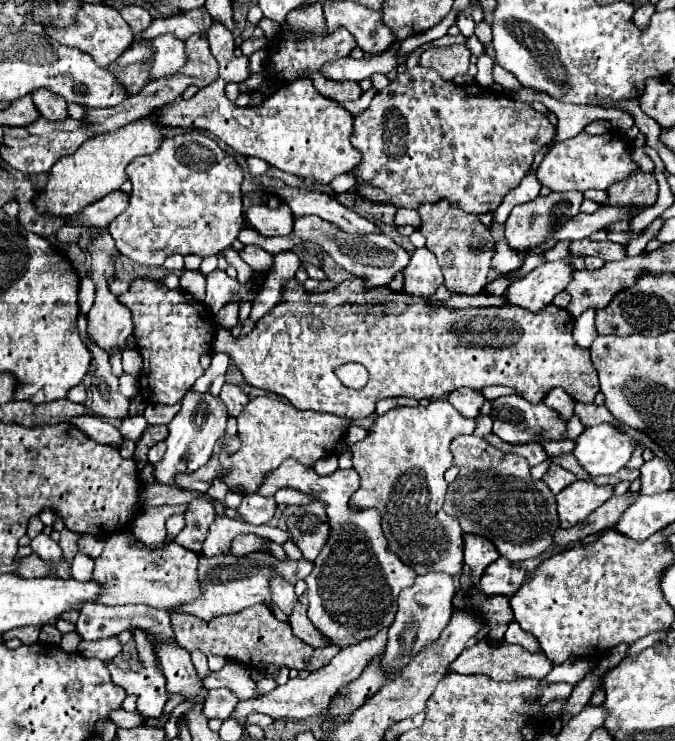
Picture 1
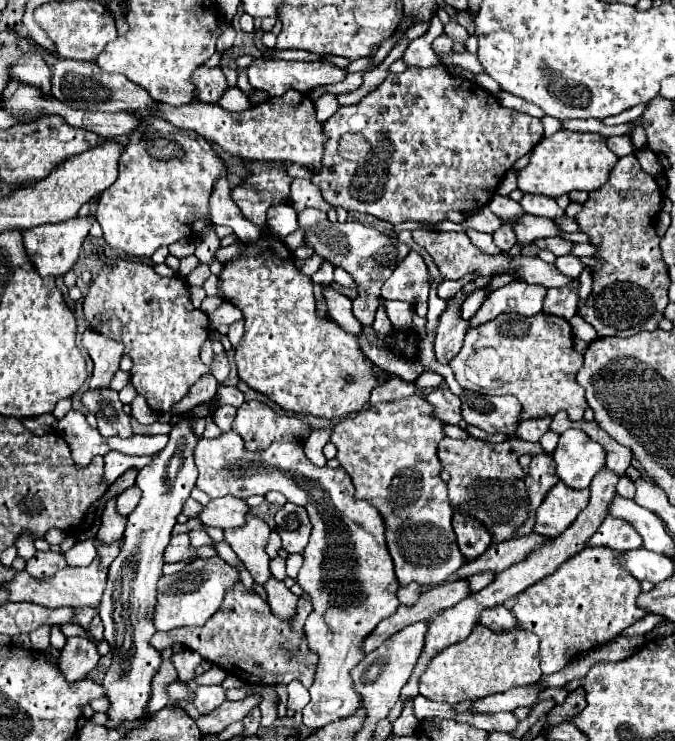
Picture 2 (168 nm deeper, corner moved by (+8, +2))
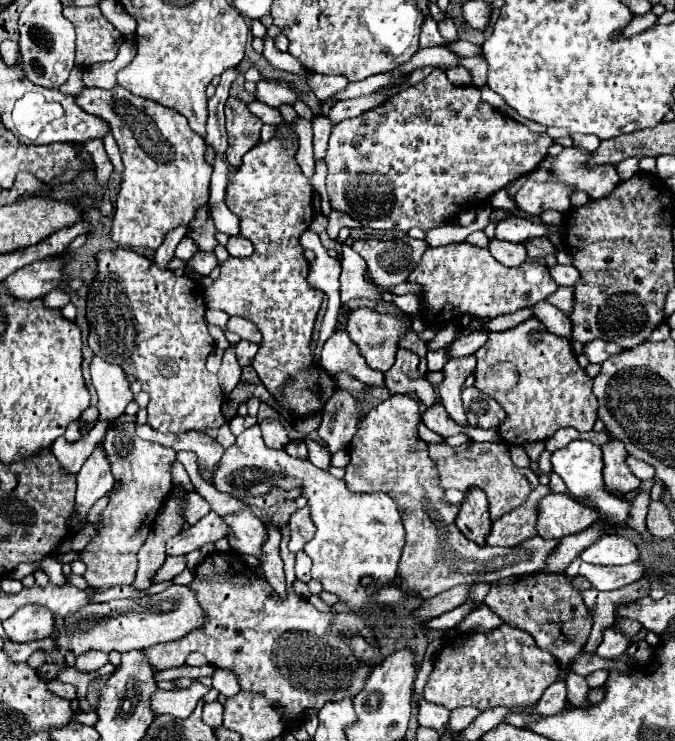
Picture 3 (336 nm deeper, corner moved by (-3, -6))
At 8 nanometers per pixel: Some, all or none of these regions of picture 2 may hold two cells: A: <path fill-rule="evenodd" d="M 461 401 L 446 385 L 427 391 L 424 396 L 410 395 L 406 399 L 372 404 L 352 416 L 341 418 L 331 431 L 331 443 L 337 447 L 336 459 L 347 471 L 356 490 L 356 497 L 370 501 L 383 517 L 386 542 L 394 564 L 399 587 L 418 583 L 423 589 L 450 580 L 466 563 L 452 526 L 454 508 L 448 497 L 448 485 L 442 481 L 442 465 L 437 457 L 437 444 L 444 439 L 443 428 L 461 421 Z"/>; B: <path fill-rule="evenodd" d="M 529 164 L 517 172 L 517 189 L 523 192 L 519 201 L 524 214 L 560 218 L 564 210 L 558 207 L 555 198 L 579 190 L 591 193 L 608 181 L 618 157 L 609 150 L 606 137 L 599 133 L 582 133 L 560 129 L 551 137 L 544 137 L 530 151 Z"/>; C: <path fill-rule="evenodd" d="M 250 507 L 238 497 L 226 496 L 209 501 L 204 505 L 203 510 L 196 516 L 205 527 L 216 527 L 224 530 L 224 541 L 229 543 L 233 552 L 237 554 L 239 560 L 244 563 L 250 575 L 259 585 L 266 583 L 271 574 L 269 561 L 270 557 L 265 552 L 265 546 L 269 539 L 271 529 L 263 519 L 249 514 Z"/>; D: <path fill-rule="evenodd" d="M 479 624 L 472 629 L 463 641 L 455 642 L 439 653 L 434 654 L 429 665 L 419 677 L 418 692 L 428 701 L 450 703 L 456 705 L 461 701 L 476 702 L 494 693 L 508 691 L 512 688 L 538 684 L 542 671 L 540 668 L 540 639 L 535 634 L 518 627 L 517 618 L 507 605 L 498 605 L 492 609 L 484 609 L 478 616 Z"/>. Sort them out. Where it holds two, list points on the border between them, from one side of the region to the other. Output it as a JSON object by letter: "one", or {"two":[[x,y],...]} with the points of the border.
{"A":{"two":[[424,395],[424,398],[429,403],[432,414],[445,425]]},"B":{"two":[[523,194],[541,194],[554,199]]},"C":{"two":[[248,513],[241,526],[223,529]]},"D":{"two":[[479,624],[490,628],[494,632],[502,632],[517,626]]}}

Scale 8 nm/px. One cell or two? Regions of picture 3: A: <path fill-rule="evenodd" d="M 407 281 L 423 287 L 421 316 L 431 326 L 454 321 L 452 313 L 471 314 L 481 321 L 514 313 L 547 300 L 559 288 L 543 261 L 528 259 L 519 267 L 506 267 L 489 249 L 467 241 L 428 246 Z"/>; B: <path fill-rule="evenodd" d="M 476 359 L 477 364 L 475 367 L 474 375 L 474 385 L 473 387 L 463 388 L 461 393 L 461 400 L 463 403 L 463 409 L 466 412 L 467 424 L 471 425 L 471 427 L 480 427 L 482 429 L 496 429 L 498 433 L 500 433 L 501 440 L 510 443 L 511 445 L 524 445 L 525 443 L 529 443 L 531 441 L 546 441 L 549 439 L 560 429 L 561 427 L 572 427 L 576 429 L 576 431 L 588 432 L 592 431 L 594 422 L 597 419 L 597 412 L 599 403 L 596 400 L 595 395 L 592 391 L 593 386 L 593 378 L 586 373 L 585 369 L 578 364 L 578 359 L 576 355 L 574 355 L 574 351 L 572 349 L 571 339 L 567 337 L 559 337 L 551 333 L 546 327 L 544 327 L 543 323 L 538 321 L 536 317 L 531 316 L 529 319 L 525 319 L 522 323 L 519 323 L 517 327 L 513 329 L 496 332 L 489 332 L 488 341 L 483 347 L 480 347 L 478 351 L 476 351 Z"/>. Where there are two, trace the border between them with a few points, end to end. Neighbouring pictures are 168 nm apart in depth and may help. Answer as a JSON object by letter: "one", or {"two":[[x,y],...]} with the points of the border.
{"A":"one","B":{"two":[[473,387],[475,386],[489,394],[506,413],[505,419],[498,429]]}}

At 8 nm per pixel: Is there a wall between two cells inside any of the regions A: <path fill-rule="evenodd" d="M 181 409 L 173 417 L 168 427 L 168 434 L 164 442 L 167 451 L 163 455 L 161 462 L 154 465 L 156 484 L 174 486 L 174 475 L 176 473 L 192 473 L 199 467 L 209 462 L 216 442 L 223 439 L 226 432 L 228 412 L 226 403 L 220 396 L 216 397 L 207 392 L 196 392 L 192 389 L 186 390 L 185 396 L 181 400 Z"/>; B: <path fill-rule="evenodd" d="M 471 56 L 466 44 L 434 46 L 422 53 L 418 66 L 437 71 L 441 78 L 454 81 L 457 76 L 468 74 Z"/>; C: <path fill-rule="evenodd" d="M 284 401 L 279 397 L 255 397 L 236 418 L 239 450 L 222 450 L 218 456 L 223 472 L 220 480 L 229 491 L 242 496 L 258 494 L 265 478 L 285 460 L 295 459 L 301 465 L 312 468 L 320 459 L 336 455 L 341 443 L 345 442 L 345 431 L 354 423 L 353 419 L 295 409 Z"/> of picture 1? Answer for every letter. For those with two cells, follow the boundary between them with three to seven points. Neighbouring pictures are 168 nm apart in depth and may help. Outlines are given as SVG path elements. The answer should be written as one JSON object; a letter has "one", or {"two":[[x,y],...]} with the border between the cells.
{"A":"one","B":"one","C":"one"}

